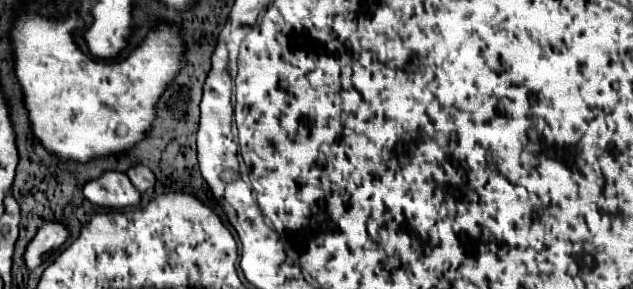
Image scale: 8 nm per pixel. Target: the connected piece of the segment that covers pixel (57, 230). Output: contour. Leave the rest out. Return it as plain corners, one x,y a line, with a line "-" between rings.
45,222
39,232
35,234
35,238
29,242
27,250
25,250
25,264
29,270
41,266
41,262
45,262
45,258
53,252
57,252
67,240
69,240
71,232
67,228
67,224
63,222

